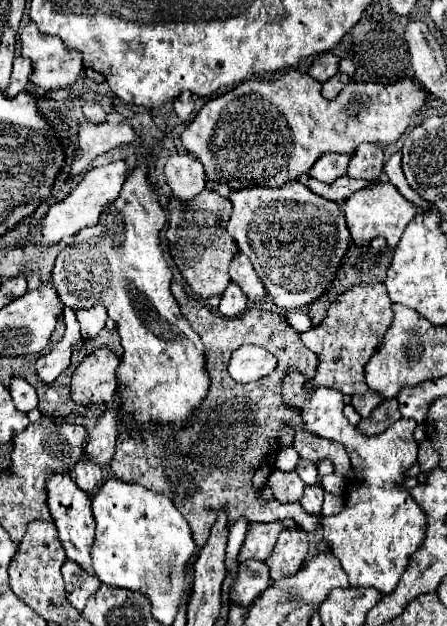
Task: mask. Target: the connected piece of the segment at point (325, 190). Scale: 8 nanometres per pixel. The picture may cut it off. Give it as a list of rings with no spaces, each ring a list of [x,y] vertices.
[[[342,176],[342,178],[334,180],[332,184],[324,184],[324,182],[318,182],[318,180],[314,180],[314,178],[310,178],[310,180],[306,182],[306,186],[308,186],[312,192],[320,194],[322,198],[334,200],[334,202],[344,202],[344,200],[348,200],[354,192],[364,190],[364,188],[370,186],[370,184],[374,184],[374,182],[354,180],[354,178],[350,178],[350,176]]]

